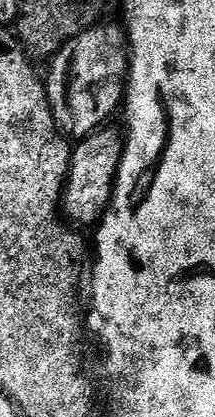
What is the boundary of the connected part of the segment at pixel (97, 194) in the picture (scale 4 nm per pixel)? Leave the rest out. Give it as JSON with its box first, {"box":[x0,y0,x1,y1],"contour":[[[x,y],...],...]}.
{"box":[61,128,125,227],"contour":[[[100,128],[72,148],[68,184],[61,205],[64,216],[77,227],[96,226],[110,208],[114,195],[115,179],[125,157],[125,143],[122,134],[107,128]]]}

